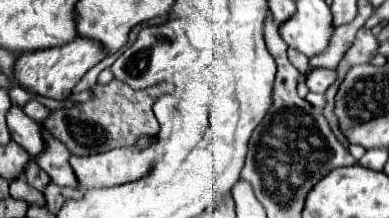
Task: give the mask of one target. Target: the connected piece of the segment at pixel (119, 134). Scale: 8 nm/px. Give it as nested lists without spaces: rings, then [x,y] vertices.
[[[113,80],[109,84],[95,84],[93,100],[75,108],[51,110],[43,126],[53,138],[63,142],[71,154],[77,156],[91,156],[113,148],[131,146],[139,140],[139,136],[159,134],[159,122],[153,114],[153,104],[159,96],[171,90],[173,84],[165,84],[165,82],[145,90],[133,90],[129,84],[123,84],[121,80]]]

